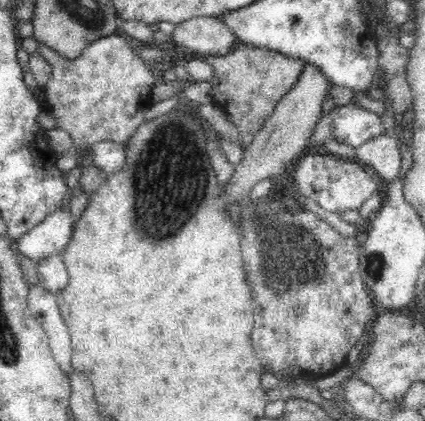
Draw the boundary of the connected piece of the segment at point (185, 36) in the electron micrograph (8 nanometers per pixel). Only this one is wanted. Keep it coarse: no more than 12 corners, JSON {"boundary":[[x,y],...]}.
{"boundary":[[217,17],[175,25],[169,40],[198,57],[229,55],[239,41]]}

